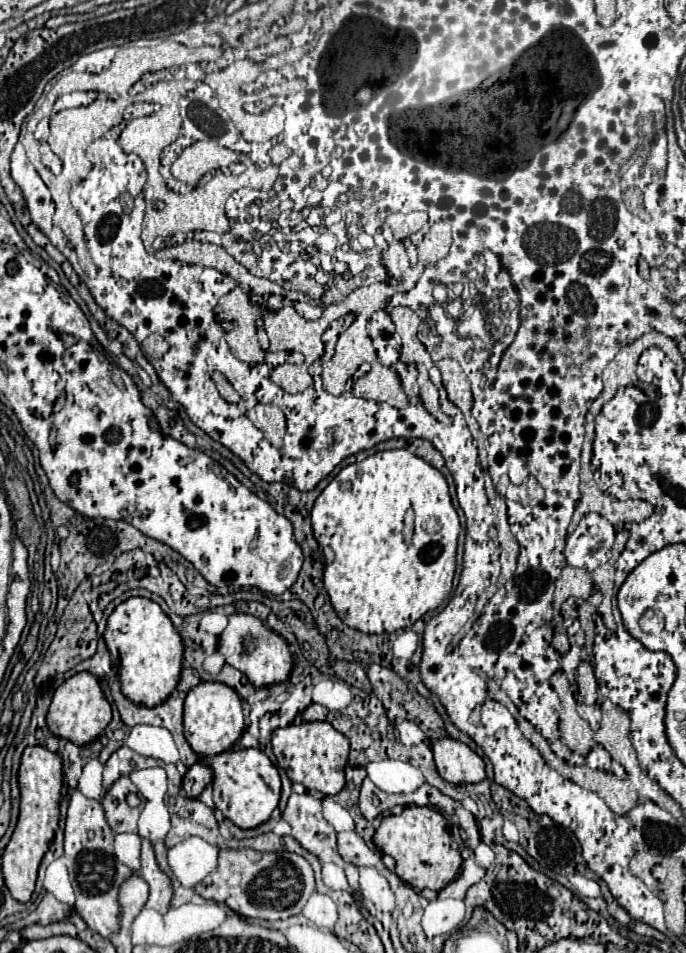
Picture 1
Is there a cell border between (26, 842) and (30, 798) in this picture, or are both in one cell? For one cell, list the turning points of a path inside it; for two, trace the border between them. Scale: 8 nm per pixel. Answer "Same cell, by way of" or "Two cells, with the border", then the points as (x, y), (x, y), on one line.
Same cell, by way of (31, 838)

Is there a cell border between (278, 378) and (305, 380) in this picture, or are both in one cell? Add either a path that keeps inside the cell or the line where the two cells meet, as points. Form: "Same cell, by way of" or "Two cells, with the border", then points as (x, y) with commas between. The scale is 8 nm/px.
Same cell, by way of (292, 373)

